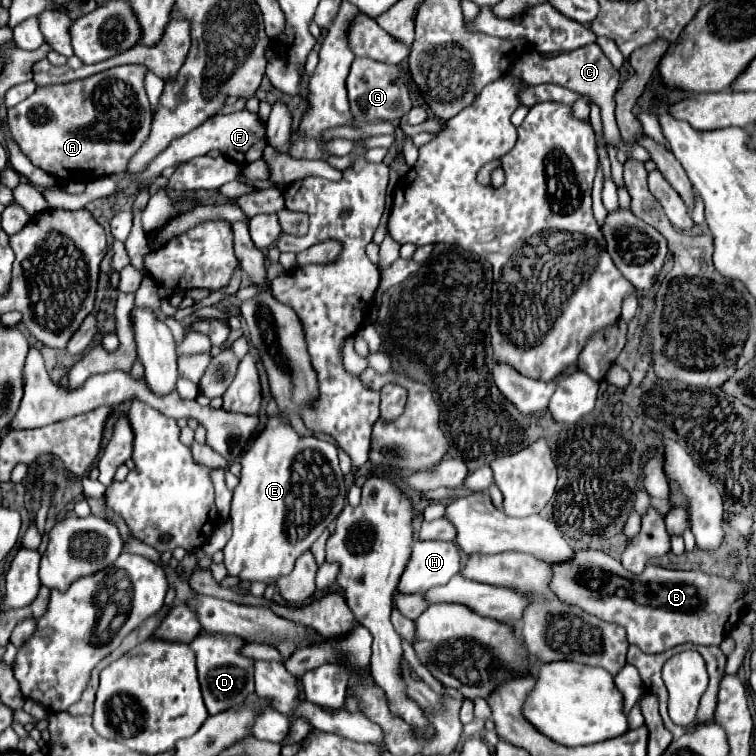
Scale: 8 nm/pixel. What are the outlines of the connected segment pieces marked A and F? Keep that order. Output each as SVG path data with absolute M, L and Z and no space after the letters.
M117 66L83 80L39 86L29 98L7 110L11 140L31 160L33 166L59 180L91 182L95 178L117 174L127 168L129 158L139 150L151 130L151 108L143 88L145 66Z
M239 110L239 112L217 114L217 116L209 118L207 122L203 122L203 126L191 130L191 134L187 134L183 138L175 138L175 142L171 142L171 146L167 146L167 150L163 150L163 154L159 154L159 158L155 158L155 162L151 162L151 166L143 174L135 176L135 184L139 186L139 194L137 194L135 202L133 202L133 216L137 214L137 210L145 208L145 204L149 200L147 180L151 176L161 176L161 172L165 168L185 164L191 158L205 156L211 150L219 150L221 154L235 160L237 164L241 164L241 160L243 162L253 162L253 160L259 160L263 156L265 146L269 146L269 140L267 140L267 134L265 134L265 122L259 118L259 114L253 114L249 110Z

